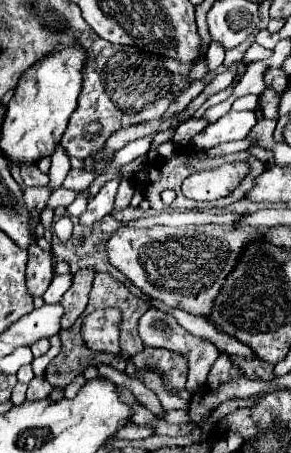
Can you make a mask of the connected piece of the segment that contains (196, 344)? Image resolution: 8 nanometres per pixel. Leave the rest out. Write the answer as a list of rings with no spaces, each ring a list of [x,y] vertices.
[[[150,307],[140,319],[138,319],[138,335],[142,339],[142,343],[146,347],[164,347],[164,349],[170,349],[170,351],[176,351],[176,353],[182,353],[188,357],[188,374],[186,381],[186,391],[190,395],[198,393],[204,385],[206,385],[206,377],[216,361],[216,357],[220,355],[218,347],[208,341],[208,339],[202,339],[202,337],[196,337],[196,335],[190,335],[186,329],[182,329],[174,315],[172,313],[162,313],[160,309],[156,307]]]

